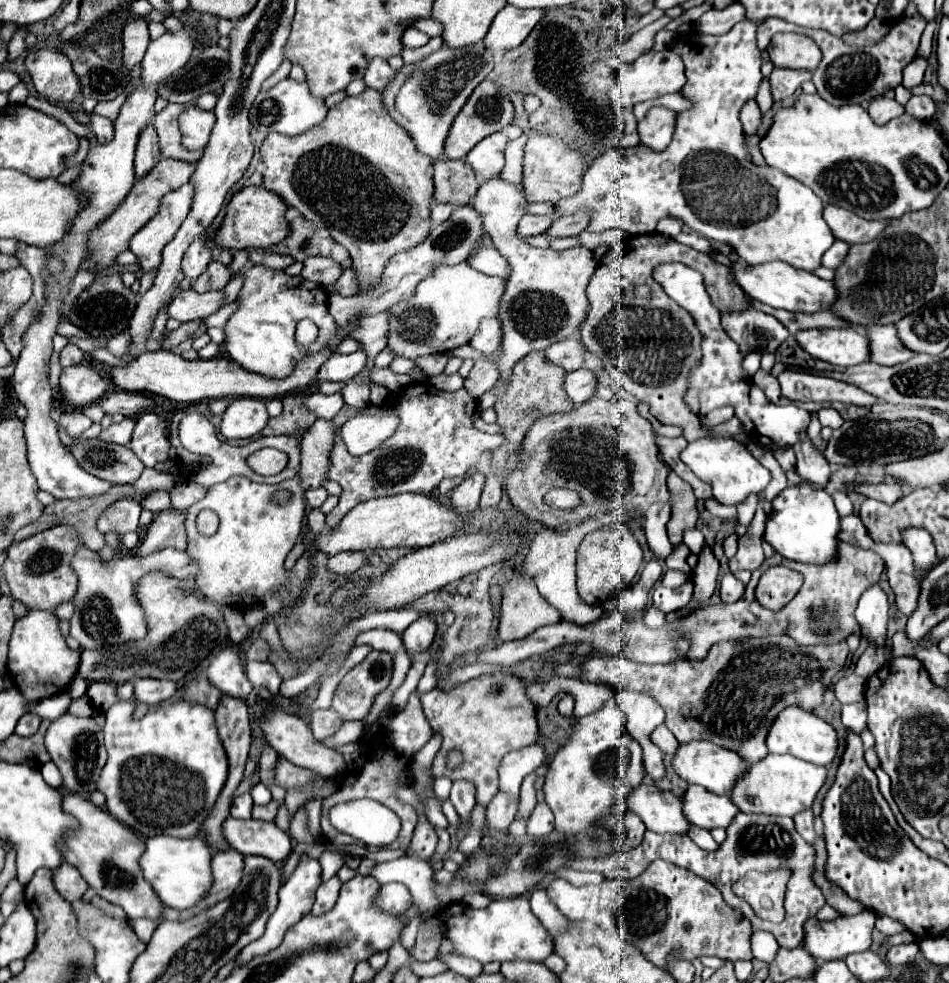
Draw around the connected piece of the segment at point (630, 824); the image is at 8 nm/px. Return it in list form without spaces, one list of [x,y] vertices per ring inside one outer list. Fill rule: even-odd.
[[[628,813],[624,823],[626,823],[626,829],[628,829],[628,839],[626,839],[626,843],[622,843],[622,845],[624,845],[624,849],[626,849],[626,847],[640,845],[640,843],[642,843],[642,833],[646,831],[646,827],[644,827],[642,819],[640,819],[640,817],[636,817],[636,813]]]

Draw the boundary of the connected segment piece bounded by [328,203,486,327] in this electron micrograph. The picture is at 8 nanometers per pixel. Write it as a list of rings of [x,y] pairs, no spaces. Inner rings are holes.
[[[472,203],[456,207],[454,213],[450,215],[450,219],[440,223],[438,227],[434,227],[424,243],[394,255],[388,261],[386,269],[384,269],[384,279],[378,285],[374,285],[370,291],[366,291],[366,295],[364,293],[352,295],[352,297],[330,295],[330,299],[328,299],[330,315],[336,319],[338,327],[346,327],[350,317],[354,317],[354,315],[360,315],[360,313],[374,315],[374,313],[380,313],[384,309],[390,309],[390,305],[396,305],[398,301],[404,301],[406,297],[412,297],[416,285],[428,273],[432,273],[434,267],[438,267],[438,265],[456,265],[456,263],[466,261],[472,255],[472,251],[478,249],[484,235],[486,235],[486,231],[484,231],[484,225],[482,225],[482,215],[472,207]]]

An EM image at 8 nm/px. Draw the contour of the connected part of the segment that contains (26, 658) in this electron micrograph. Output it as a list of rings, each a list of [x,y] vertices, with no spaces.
[[[30,611],[28,615],[16,621],[10,639],[8,675],[14,681],[16,689],[28,701],[42,701],[46,697],[62,693],[74,679],[78,665],[80,665],[80,651],[74,651],[66,645],[54,613]]]

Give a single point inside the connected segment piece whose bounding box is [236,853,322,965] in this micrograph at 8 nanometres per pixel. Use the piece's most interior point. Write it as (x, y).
(296, 895)

